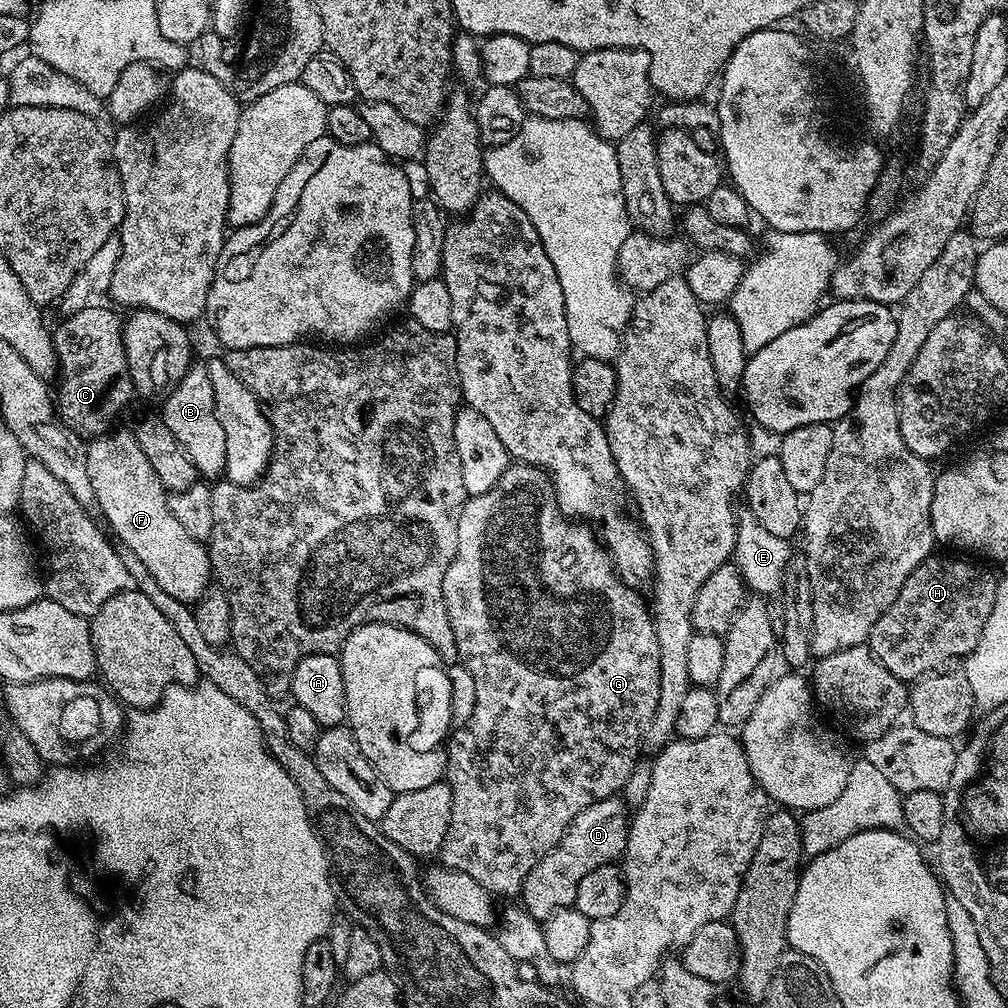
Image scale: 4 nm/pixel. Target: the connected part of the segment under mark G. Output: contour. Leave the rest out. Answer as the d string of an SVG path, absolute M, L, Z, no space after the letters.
M519 462L509 463L502 478L486 494L469 496L458 518L458 550L446 570L442 594L454 626L454 638L463 664L474 674L474 690L478 693L474 714L456 733L446 740L446 783L452 791L450 826L438 853L443 867L468 874L497 897L519 897L524 890L526 874L558 846L566 830L586 806L602 802L617 795L623 789L626 778L634 770L642 756L644 731L654 718L654 706L658 706L658 634L654 630L652 614L646 600L635 588L628 587L616 574L608 549L598 539L597 533L587 523L573 522L561 512L556 492L548 473L540 468Z

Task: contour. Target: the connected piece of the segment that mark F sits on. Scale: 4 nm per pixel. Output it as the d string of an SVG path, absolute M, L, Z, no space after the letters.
M113 430L103 436L95 437L88 444L86 474L94 490L95 507L100 507L100 512L104 515L103 523L110 532L112 527L111 535L121 545L124 543L132 551L133 558L148 571L147 579L151 583L162 586L162 590L166 590L170 598L178 598L183 604L192 606L203 599L214 580L212 557L209 556L207 547L201 541L190 538L190 534L186 534L186 529L174 519L174 514L170 514L169 493L162 486L158 474L154 474L154 466L150 466L146 454L142 454L142 446L138 446L131 431Z

